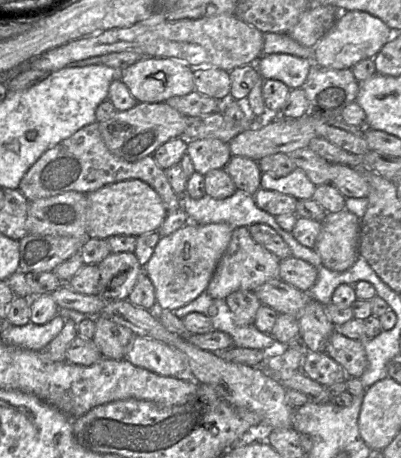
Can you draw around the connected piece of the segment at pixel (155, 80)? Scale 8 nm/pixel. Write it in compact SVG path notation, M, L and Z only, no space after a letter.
M142 57L119 72L119 78L138 103L161 103L171 97L187 95L195 90L191 68L172 58Z

